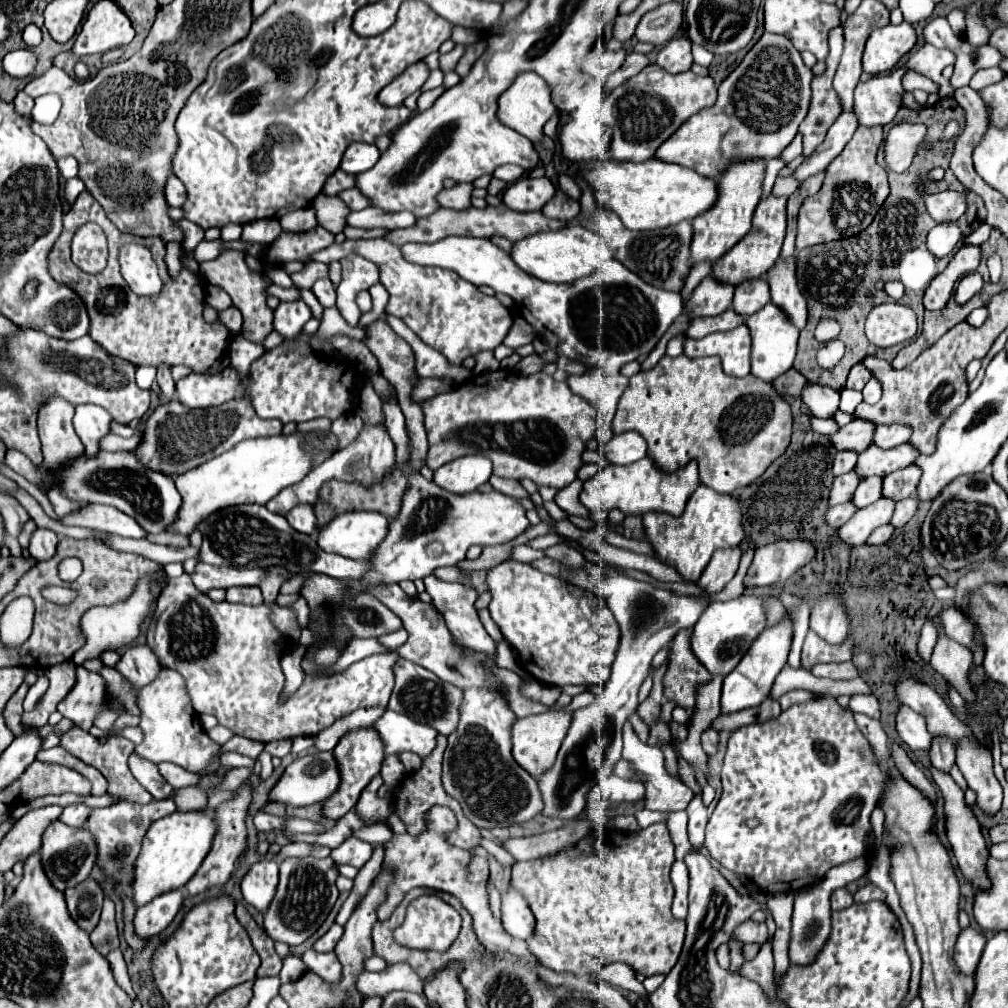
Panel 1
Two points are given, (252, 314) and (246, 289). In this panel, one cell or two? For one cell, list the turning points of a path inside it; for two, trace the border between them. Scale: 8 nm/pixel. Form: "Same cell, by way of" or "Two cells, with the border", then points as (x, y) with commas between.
Same cell, by way of (251, 314)

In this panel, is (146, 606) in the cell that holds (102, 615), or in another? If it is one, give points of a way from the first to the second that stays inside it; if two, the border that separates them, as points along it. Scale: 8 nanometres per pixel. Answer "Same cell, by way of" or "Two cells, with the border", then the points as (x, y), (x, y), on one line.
Same cell, by way of (124, 619)

